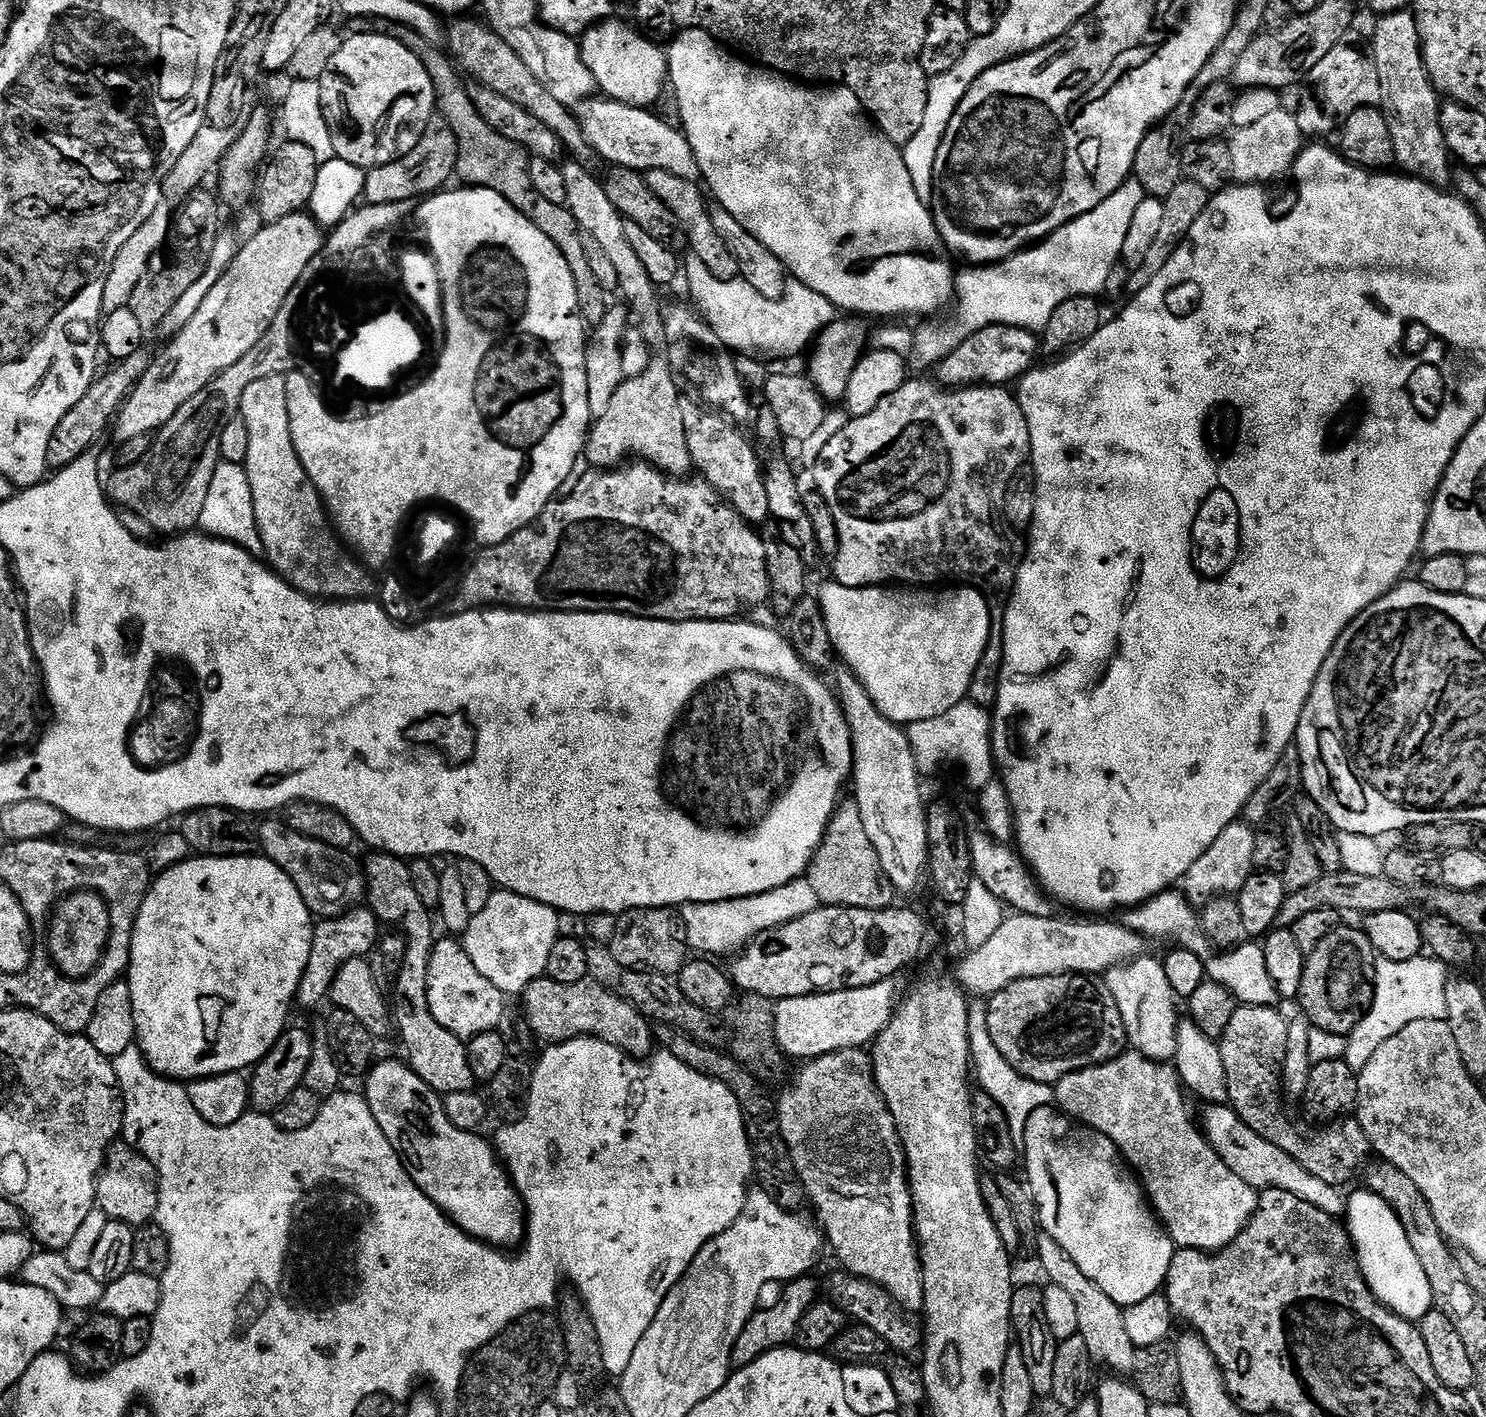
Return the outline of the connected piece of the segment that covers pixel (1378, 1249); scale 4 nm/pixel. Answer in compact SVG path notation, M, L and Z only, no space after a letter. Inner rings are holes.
M1359 1190L1346 1200L1346 1227L1356 1250L1356 1260L1372 1293L1392 1312L1402 1318L1419 1322L1427 1312L1433 1311L1430 1281L1422 1262L1406 1236L1406 1230L1395 1210L1378 1194Z

